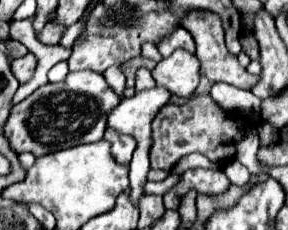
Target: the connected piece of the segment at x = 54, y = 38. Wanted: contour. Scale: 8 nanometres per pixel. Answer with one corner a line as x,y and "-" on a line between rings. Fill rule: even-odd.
54,24
54,26
46,26
44,32
36,34
36,38
38,38
42,44
60,44
60,38
64,36
64,32
66,32
66,26

